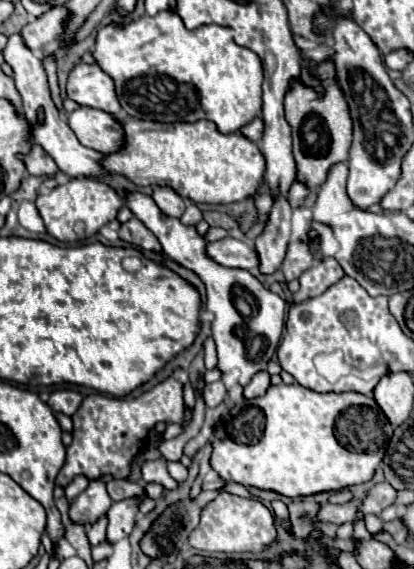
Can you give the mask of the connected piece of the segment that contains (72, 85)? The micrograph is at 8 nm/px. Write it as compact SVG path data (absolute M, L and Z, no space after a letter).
M78 63L68 75L66 95L78 105L94 107L114 117L122 113L122 107L114 93L114 81L98 65Z

